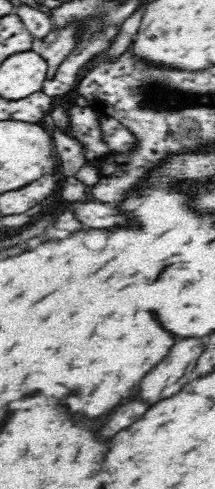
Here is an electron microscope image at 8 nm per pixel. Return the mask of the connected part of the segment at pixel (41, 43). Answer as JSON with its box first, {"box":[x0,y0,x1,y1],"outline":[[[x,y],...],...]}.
{"box":[32,20,82,79],"outline":[[[70,20],[63,26],[54,26],[44,37],[33,39],[32,50],[36,50],[47,61],[48,79],[56,77],[56,71],[62,61],[76,51],[80,35],[82,26],[76,20]]]}

